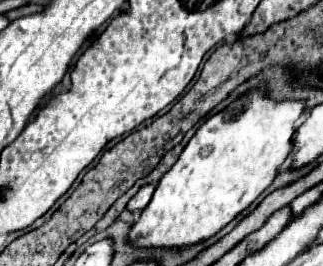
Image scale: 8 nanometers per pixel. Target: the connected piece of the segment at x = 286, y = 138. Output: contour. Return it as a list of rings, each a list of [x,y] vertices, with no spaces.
[[[253,91],[247,97],[231,103],[225,111],[209,117],[187,143],[177,163],[157,183],[153,199],[133,223],[127,243],[139,249],[183,249],[217,235],[273,183],[279,167],[291,151],[291,135],[295,133],[295,123],[301,119],[301,115],[303,101],[273,103],[265,95]]]

